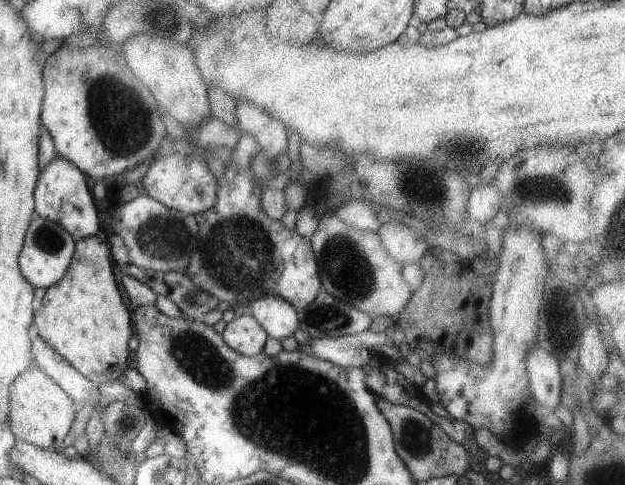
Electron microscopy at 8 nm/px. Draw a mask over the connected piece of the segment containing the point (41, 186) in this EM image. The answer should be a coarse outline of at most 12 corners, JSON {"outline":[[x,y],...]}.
{"outline":[[57,155],[40,171],[35,216],[77,242],[99,233],[90,180]]}

